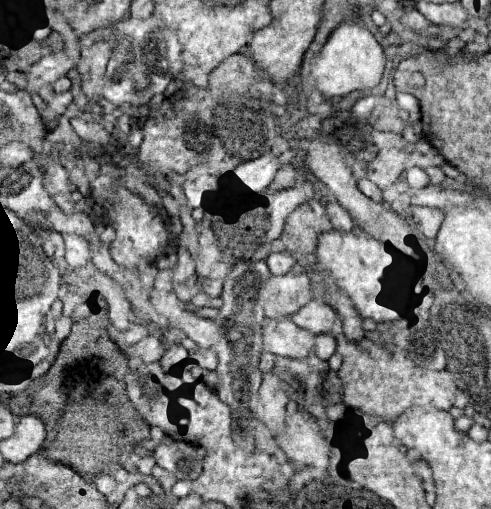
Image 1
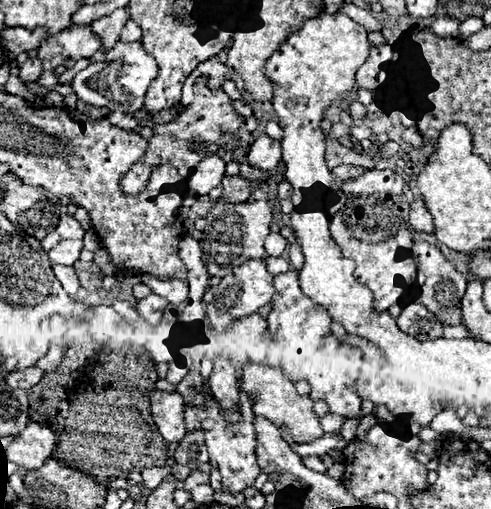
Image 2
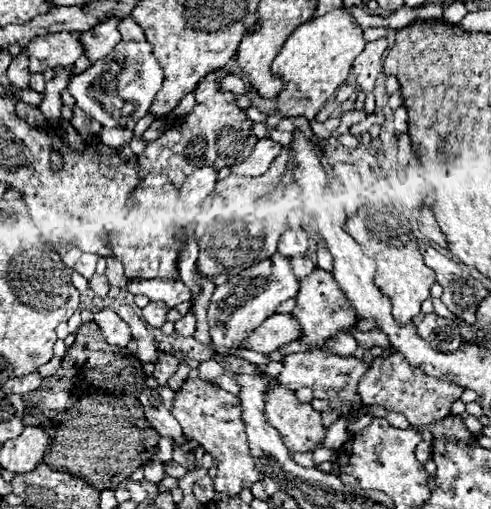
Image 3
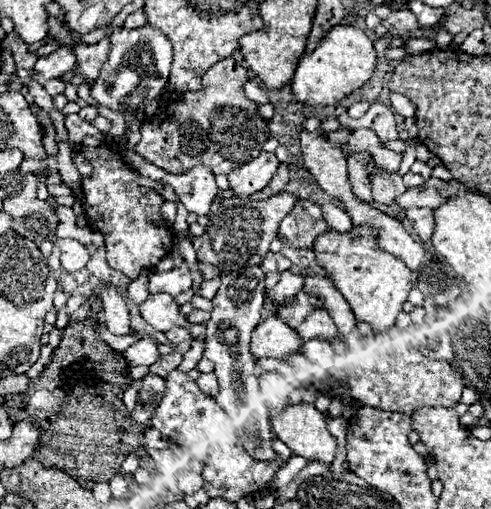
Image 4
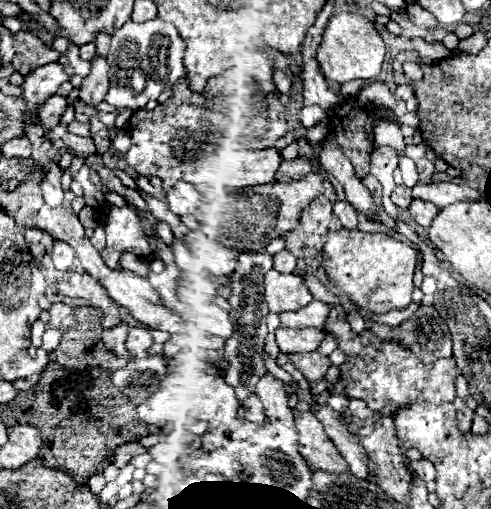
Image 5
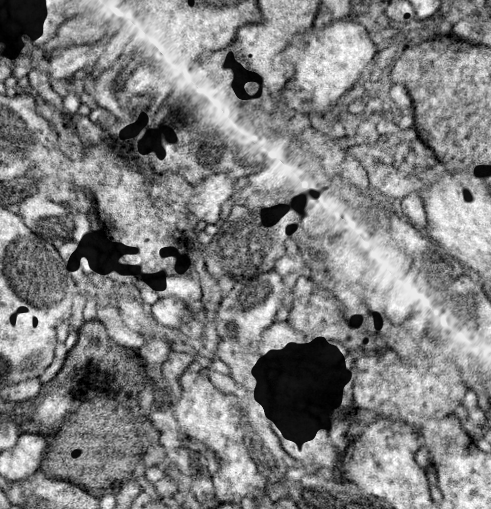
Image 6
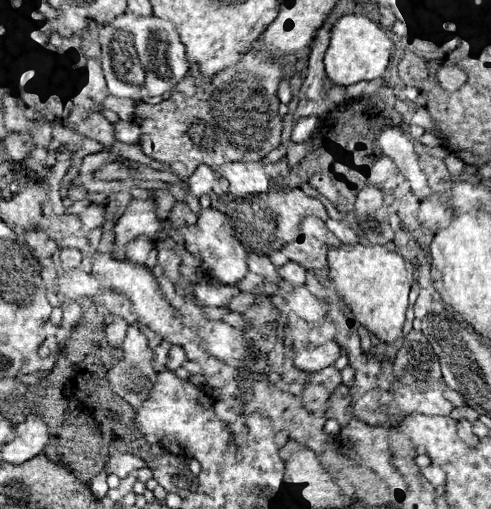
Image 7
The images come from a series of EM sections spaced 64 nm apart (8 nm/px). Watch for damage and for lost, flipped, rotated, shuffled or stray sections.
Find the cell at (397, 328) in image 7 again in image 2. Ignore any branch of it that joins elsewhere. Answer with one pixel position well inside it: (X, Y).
(372, 231)

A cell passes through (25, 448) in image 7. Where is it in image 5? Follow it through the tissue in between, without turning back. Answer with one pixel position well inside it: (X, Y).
(25, 442)

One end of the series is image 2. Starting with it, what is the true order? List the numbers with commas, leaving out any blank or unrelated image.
2, 3, 6, 4, 1, 5, 7

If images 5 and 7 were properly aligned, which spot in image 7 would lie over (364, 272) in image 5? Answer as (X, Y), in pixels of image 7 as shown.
(368, 285)

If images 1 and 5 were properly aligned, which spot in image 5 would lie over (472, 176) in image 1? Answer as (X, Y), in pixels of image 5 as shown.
(461, 169)

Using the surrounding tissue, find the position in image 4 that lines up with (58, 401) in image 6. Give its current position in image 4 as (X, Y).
(48, 395)

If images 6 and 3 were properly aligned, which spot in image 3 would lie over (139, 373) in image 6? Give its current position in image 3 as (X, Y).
(131, 373)

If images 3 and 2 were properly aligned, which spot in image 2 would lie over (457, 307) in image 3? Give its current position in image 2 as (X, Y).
(435, 302)

